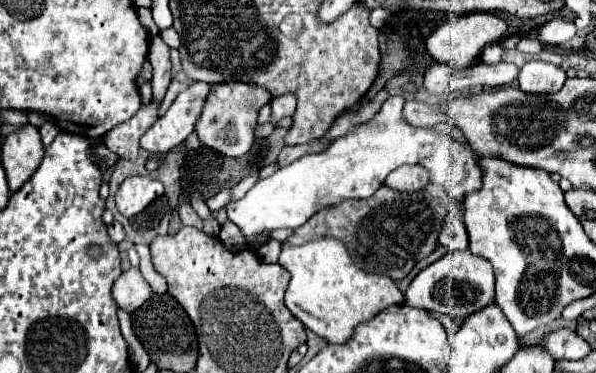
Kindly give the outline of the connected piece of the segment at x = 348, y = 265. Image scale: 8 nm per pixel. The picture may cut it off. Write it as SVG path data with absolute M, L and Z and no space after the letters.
M335 236L317 238L317 240L311 240L307 244L303 244L303 246L287 246L287 244L283 244L279 264L291 274L289 286L285 290L285 306L309 330L313 330L317 336L321 336L321 338L325 338L327 342L333 342L333 344L347 342L351 338L351 334L353 334L353 328L359 322L371 320L375 314L379 314L379 310L385 310L391 304L401 304L403 302L401 290L397 288L397 284L389 276L369 274L369 272L357 268L355 262L351 260L349 250L343 244L343 240L335 238Z

